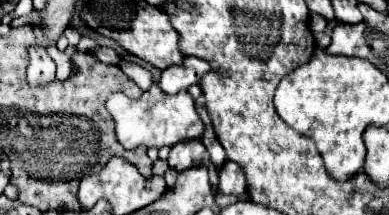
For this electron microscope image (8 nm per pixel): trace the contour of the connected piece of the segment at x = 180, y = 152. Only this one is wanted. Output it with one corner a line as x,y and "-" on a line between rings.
194,138
194,140
186,140
186,142
178,142
170,148
170,156
168,156
168,164
170,168
176,168
176,170
186,170
190,166
198,166
198,164
204,164
210,172
210,184
212,184
212,190
216,192
216,184
218,184
218,168
212,164
204,144

